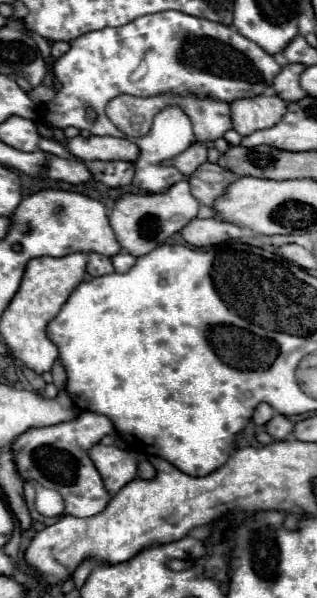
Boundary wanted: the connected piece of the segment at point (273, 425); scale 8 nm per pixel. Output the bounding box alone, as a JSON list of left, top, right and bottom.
[266,415,294,441]

